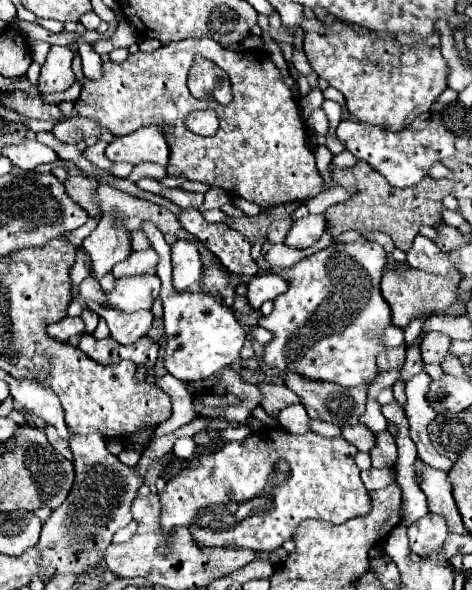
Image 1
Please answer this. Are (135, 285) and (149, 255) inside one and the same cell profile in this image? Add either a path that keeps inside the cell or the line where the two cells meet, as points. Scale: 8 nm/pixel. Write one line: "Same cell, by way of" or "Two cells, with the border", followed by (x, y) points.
Two cells, with the border (116, 279), (124, 279), (130, 276), (156, 275)

